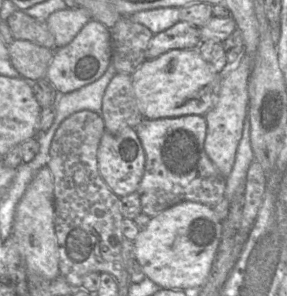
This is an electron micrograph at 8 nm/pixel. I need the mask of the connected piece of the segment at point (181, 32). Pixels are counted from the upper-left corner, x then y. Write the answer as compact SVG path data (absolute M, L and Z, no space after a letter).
M179 21L167 30L152 36L146 50L146 60L174 49L197 49L200 43L199 28Z

